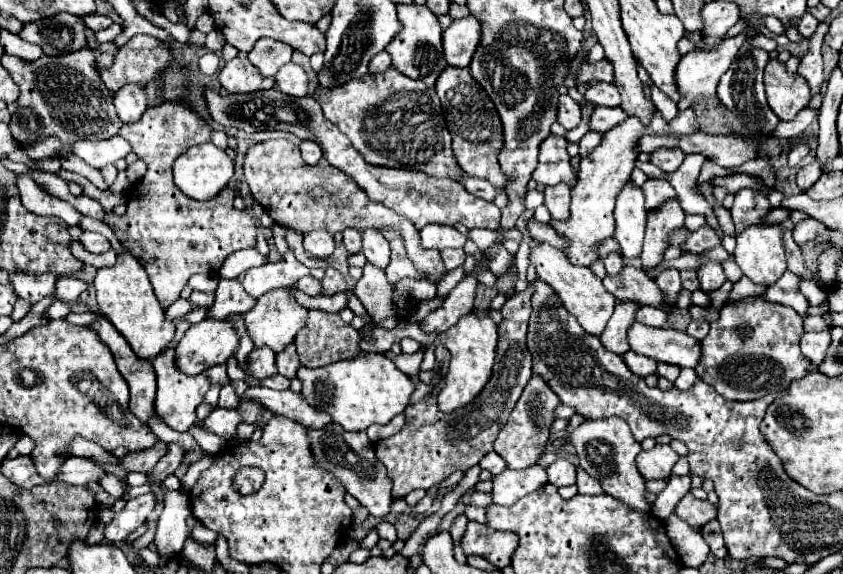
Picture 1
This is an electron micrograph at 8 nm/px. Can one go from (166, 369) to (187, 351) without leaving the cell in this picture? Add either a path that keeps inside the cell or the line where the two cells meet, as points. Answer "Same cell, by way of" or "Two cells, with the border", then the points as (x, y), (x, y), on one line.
Two cells, with the border (175, 349), (174, 362), (177, 364), (180, 372), (186, 373), (188, 376), (197, 376), (204, 372), (205, 369), (224, 364)

